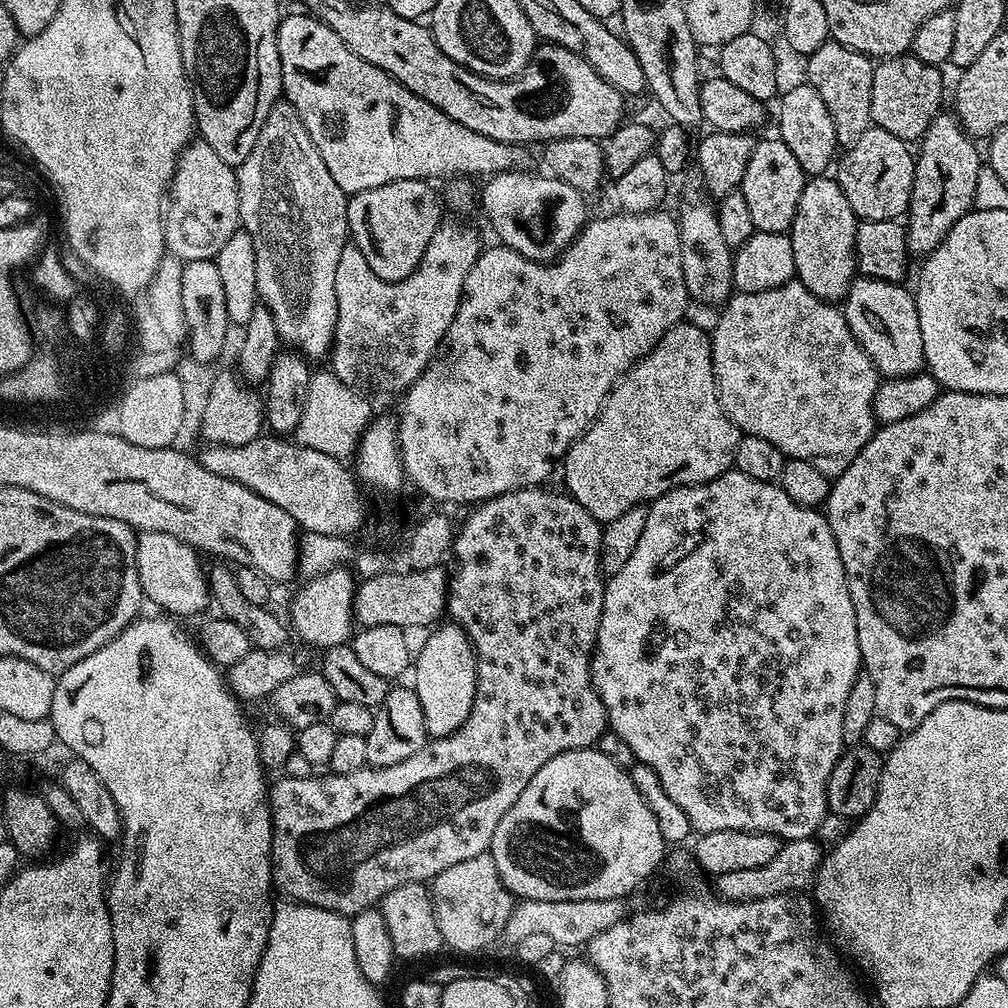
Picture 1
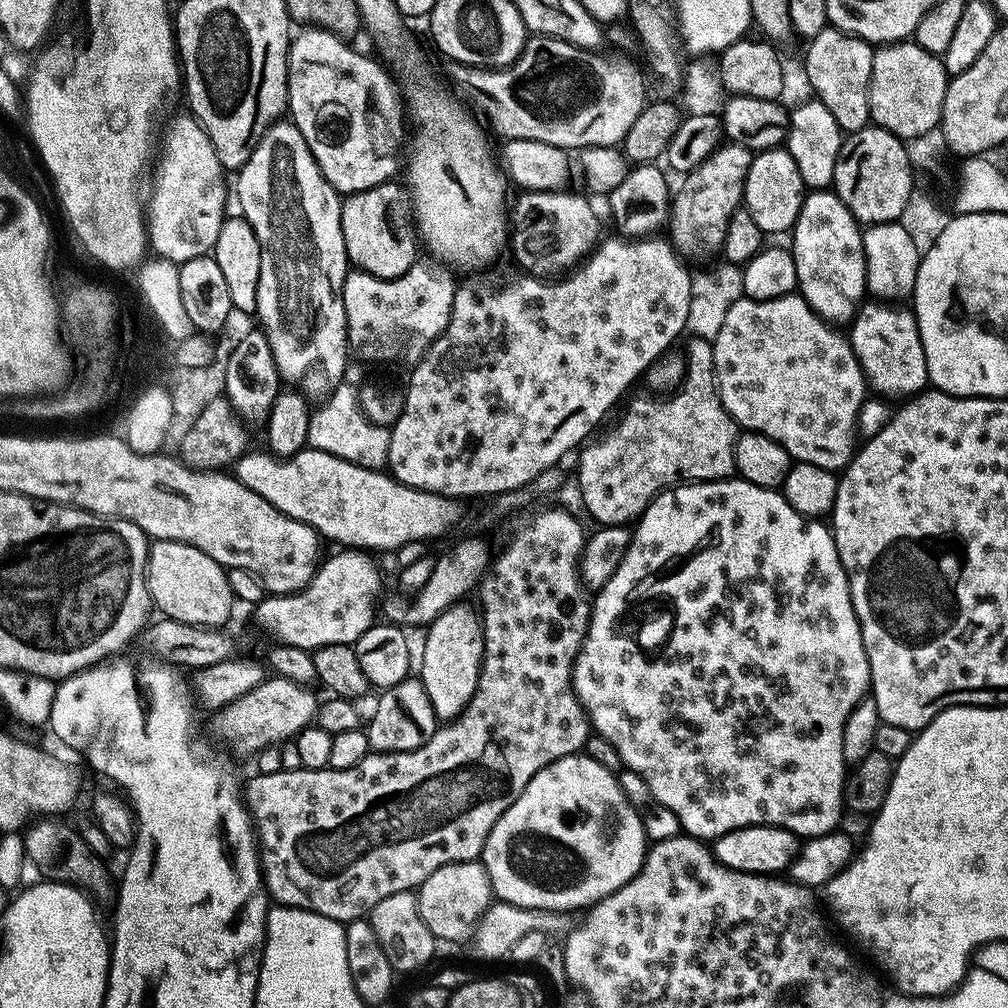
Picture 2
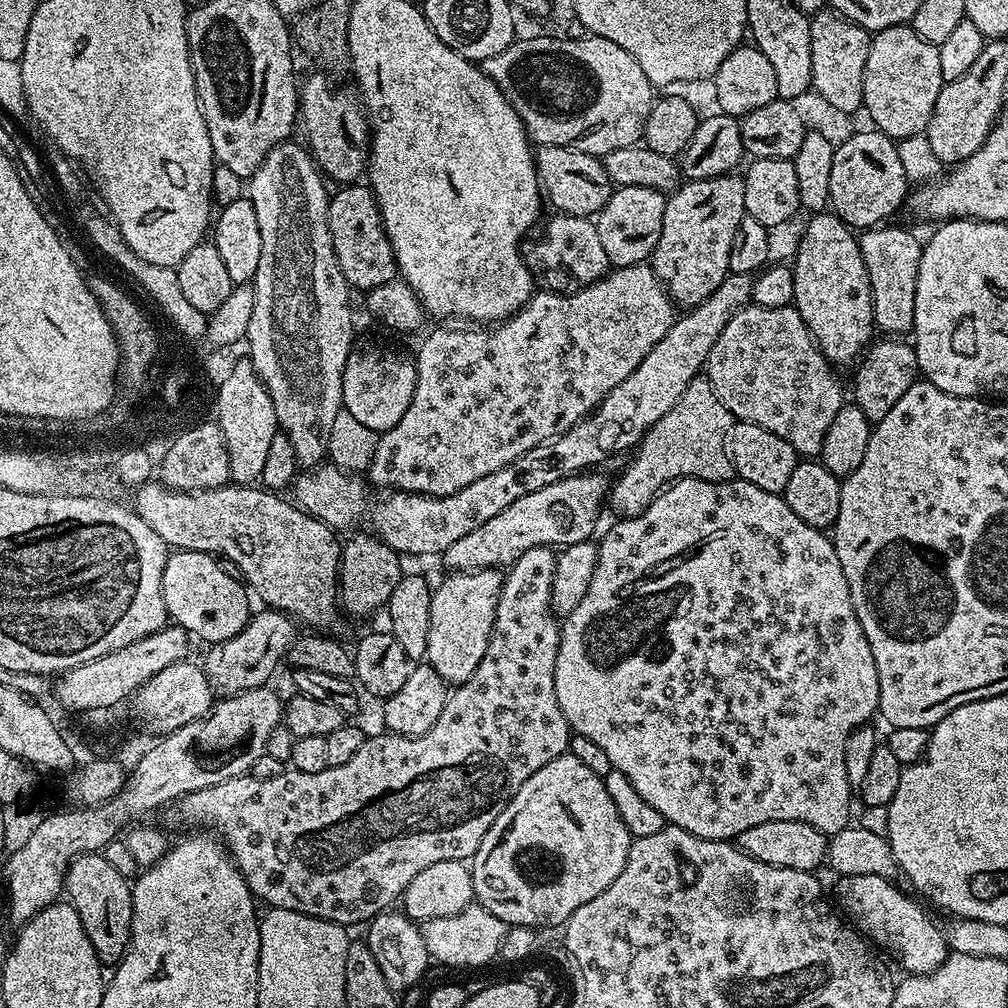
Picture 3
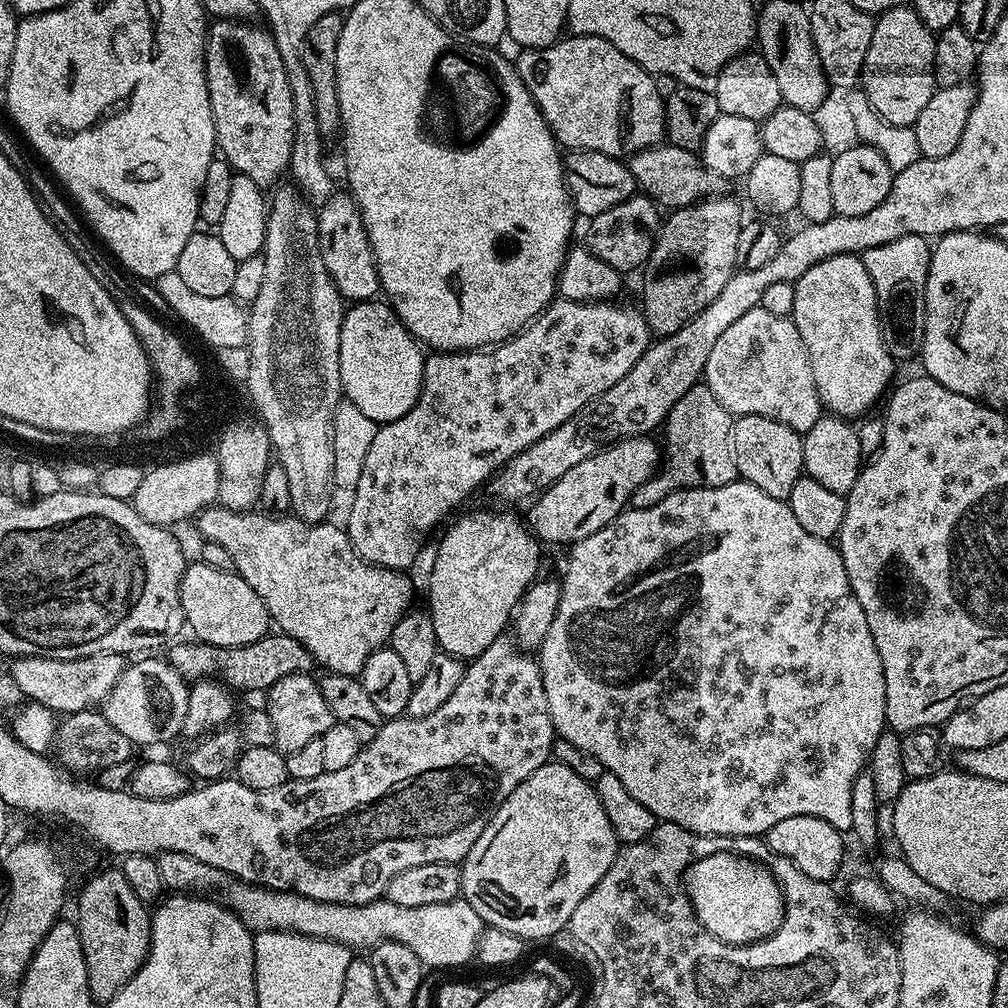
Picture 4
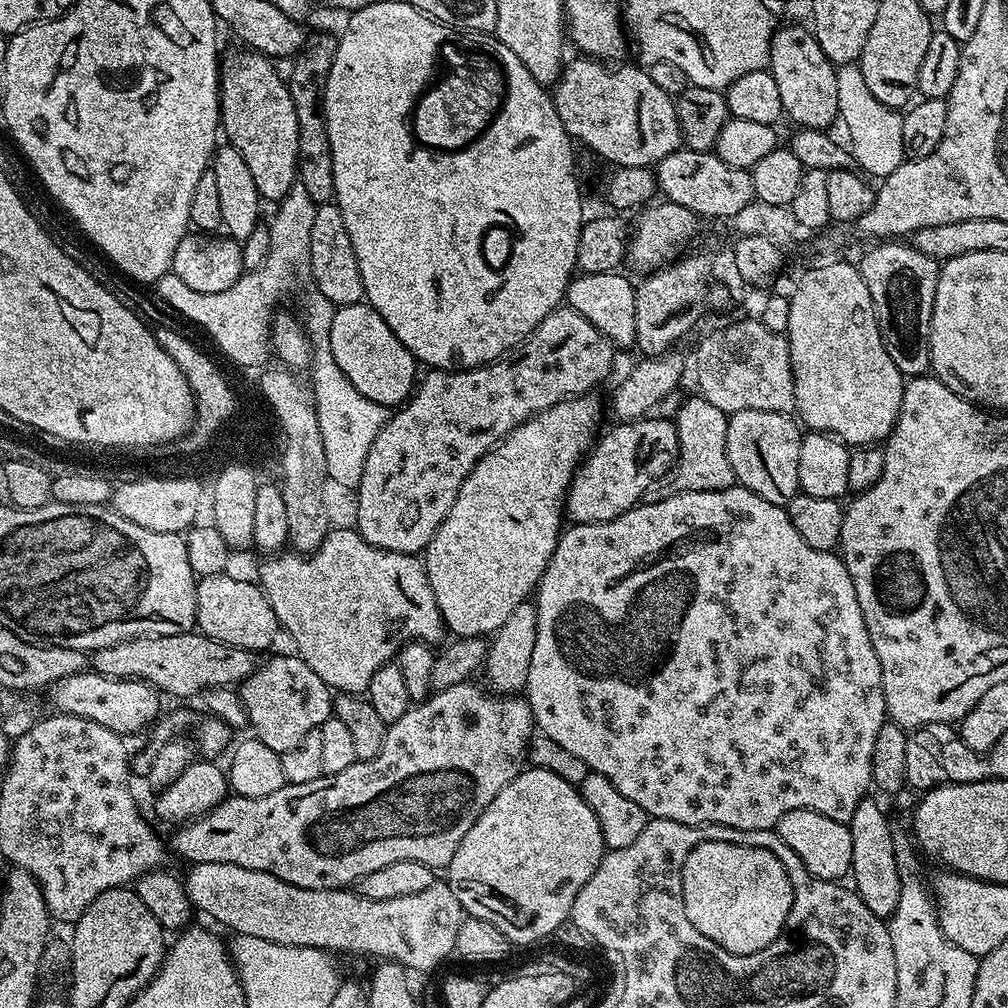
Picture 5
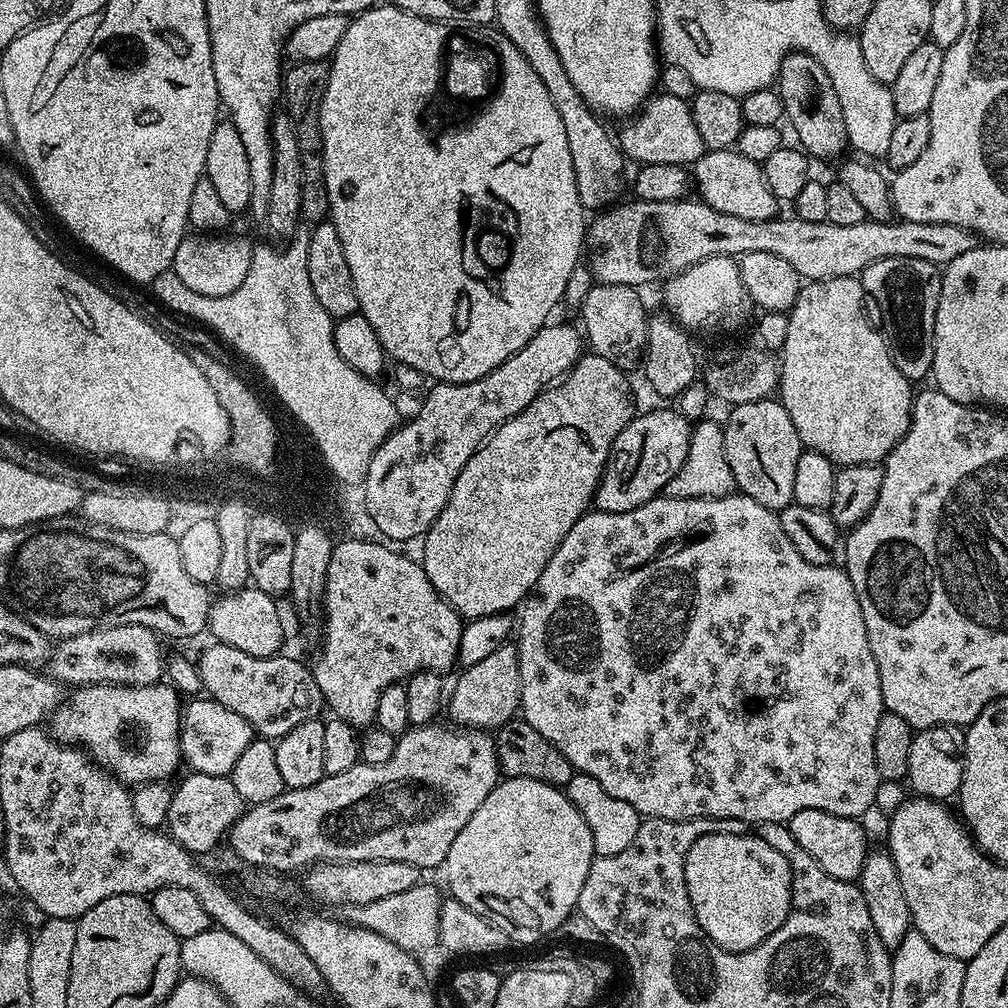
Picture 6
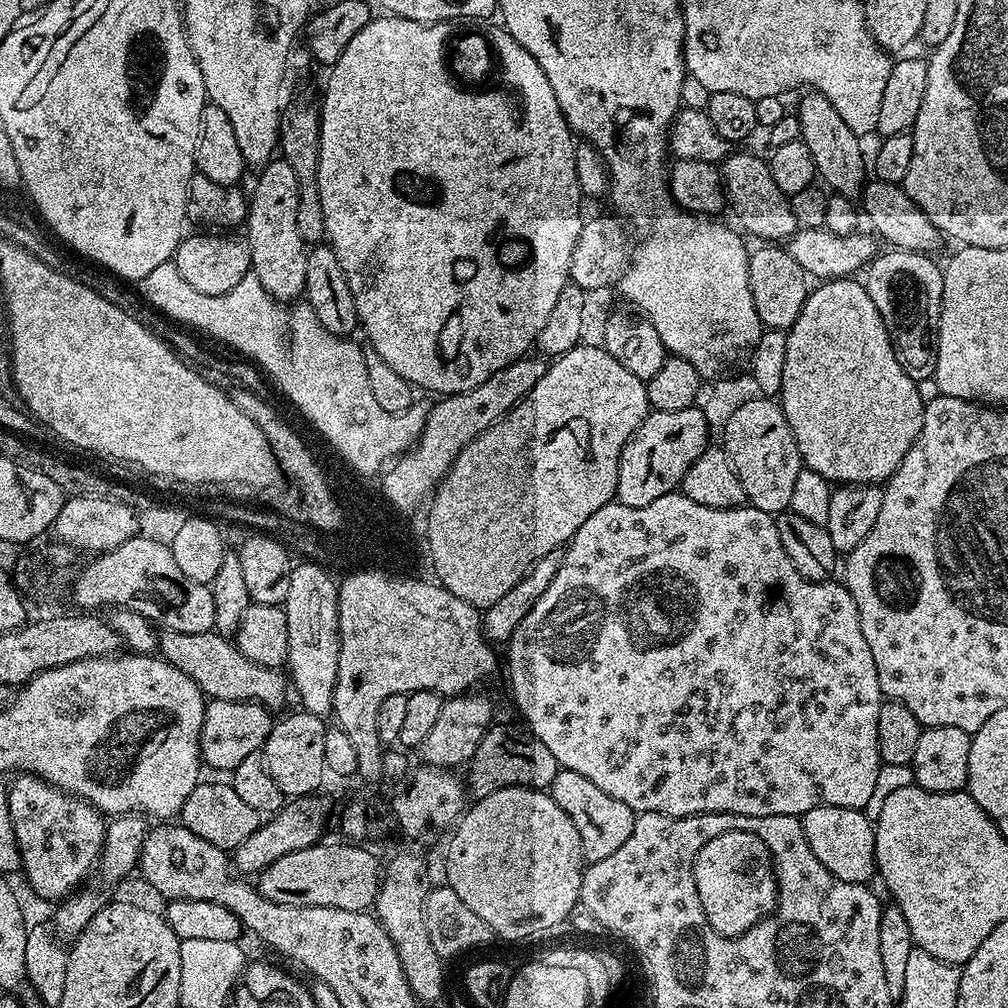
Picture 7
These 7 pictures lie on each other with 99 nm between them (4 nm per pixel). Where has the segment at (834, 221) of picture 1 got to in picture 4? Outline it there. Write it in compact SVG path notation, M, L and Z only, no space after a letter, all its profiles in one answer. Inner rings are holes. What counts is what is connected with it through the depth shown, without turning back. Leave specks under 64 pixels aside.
M856 254L826 258L810 266L810 270L806 270L806 274L802 274L802 278L797 280L795 285L794 310L790 319L794 322L798 334L802 334L821 405L834 416L867 417L871 413L868 411L879 402L880 395L882 400L893 383L894 361L882 342L874 282L870 282L870 274L866 274L863 259Z

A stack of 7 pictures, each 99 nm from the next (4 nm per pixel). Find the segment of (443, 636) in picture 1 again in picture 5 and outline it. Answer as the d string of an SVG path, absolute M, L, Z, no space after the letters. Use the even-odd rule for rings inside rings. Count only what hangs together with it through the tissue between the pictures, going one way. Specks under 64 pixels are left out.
M585 394L583 396L573 396L570 400L563 400L546 410L542 410L538 415L531 416L526 422L522 422L504 440L500 441L496 447L491 448L486 455L477 462L474 470L466 474L466 482L458 490L458 498L454 498L454 506L450 506L450 514L438 526L434 538L430 538L428 547L422 553L422 563L428 581L430 590L434 590L434 602L438 602L440 618L445 629L452 631L453 637L461 636L482 636L491 637L514 614L514 606L518 606L523 600L529 599L535 593L536 586L539 584L550 558L560 541L562 525L566 520L566 501L568 499L568 488L572 484L572 479L577 468L580 467L585 456L588 455L597 439L598 431L596 427L600 424L600 400L596 394Z

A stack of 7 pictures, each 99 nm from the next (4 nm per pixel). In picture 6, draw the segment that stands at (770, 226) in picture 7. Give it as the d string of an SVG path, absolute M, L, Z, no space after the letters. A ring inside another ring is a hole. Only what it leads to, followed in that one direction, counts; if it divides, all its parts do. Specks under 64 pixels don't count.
M732 148L717 152L705 151L696 164L691 165L690 176L699 199L722 214L734 214L734 218L771 220L777 215L778 201L766 182L766 174L758 162L746 158Z

